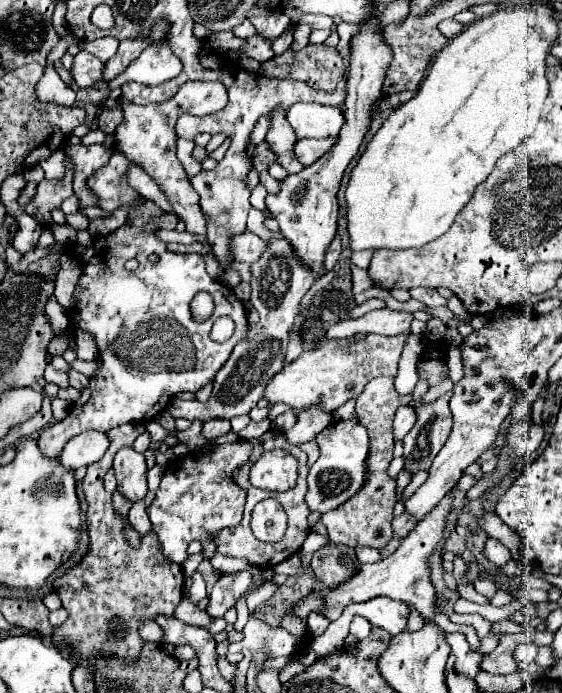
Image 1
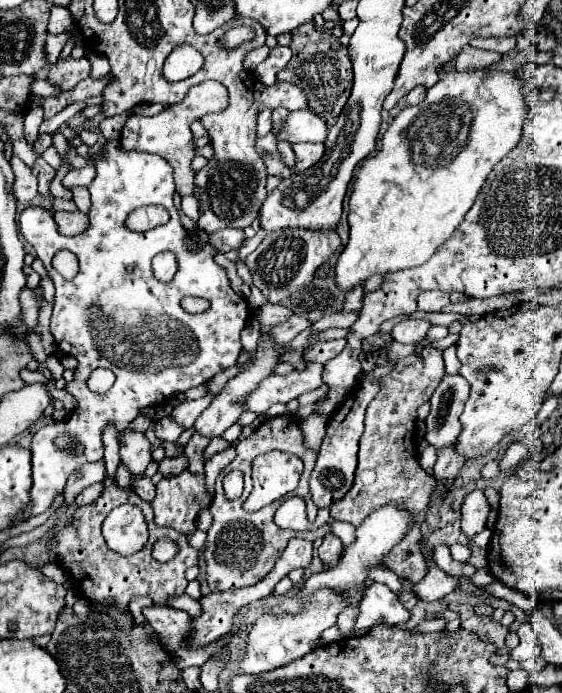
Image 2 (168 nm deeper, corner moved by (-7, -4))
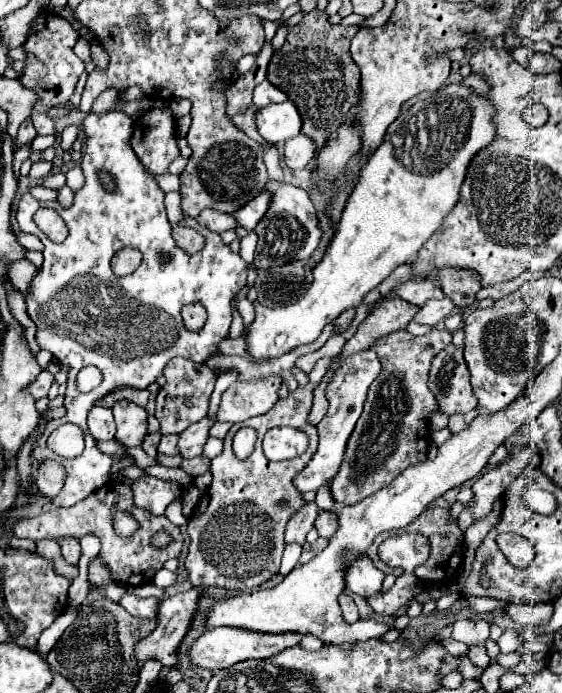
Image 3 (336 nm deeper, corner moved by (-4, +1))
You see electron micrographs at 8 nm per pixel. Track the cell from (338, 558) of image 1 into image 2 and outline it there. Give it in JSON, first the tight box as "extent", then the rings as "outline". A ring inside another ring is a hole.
{"extent":[318,532,344,566],"outline":[[[330,532],[330,534],[324,536],[324,542],[318,548],[318,554],[320,554],[324,566],[326,564],[336,564],[336,556],[340,556],[340,548],[344,548],[344,546],[342,546],[342,542],[336,534]]]}

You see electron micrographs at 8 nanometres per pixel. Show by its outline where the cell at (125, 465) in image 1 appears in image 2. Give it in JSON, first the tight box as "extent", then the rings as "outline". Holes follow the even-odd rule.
{"extent":[120,432,152,474],"outline":[[[124,432],[120,440],[120,458],[130,474],[142,474],[152,460],[150,442],[144,432]]]}

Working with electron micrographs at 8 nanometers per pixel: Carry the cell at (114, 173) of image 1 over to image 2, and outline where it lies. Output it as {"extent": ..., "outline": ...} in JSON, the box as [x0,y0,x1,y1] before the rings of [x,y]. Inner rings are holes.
{"extent":[18,138,250,518],"outline":[[[116,138],[116,140],[106,140],[106,144],[96,152],[96,160],[92,160],[92,166],[96,168],[96,178],[88,186],[88,192],[92,196],[92,206],[90,206],[90,212],[88,212],[90,224],[84,232],[80,232],[76,236],[60,234],[58,226],[56,226],[56,220],[54,220],[54,212],[44,208],[44,206],[28,206],[18,218],[22,236],[26,238],[26,242],[30,242],[34,246],[36,256],[44,262],[44,266],[48,266],[48,276],[54,280],[54,286],[56,286],[54,308],[58,312],[52,312],[50,332],[56,340],[58,350],[64,352],[64,354],[70,354],[78,360],[74,380],[70,384],[66,384],[66,390],[78,402],[76,410],[66,420],[50,422],[48,426],[40,428],[32,438],[32,446],[30,446],[30,450],[32,450],[30,504],[22,508],[22,516],[26,516],[26,518],[46,512],[52,506],[54,498],[58,494],[64,494],[64,486],[68,482],[68,476],[72,472],[76,472],[78,468],[82,468],[82,464],[86,464],[86,462],[104,462],[104,456],[102,456],[104,446],[102,446],[100,434],[102,434],[102,428],[108,422],[114,422],[118,428],[124,430],[140,414],[142,408],[158,406],[158,404],[170,400],[172,394],[186,392],[194,386],[200,386],[200,384],[208,382],[212,376],[216,376],[218,372],[234,366],[236,360],[238,360],[238,354],[242,350],[240,332],[248,324],[248,316],[250,316],[248,302],[230,288],[226,268],[218,266],[216,260],[214,260],[218,250],[212,244],[194,242],[190,238],[190,234],[186,232],[186,228],[180,224],[178,210],[172,204],[172,196],[174,196],[172,168],[168,168],[166,160],[160,160],[160,156],[152,156],[152,154],[122,150],[120,142]],[[148,204],[164,206],[170,212],[168,224],[156,226],[156,228],[146,230],[146,232],[128,230],[126,224],[124,224],[126,216],[132,210],[136,210],[140,206],[148,206]],[[60,250],[74,252],[78,262],[80,262],[80,270],[72,280],[64,280],[52,268],[52,258]],[[164,250],[174,252],[176,258],[178,258],[178,264],[180,264],[174,280],[168,282],[168,284],[158,282],[154,278],[152,266],[150,266],[152,258],[158,252],[164,252]],[[130,264],[134,264],[134,270],[126,272],[126,266],[130,266]],[[184,296],[206,298],[210,302],[208,312],[196,314],[196,316],[184,312],[180,308],[180,300]],[[96,368],[108,368],[116,374],[116,382],[106,394],[94,394],[86,386],[88,376]],[[60,432],[66,432],[66,434],[74,436],[78,442],[82,442],[82,446],[86,446],[84,456],[76,458],[76,456],[70,456],[66,452],[56,450],[52,442]]]}

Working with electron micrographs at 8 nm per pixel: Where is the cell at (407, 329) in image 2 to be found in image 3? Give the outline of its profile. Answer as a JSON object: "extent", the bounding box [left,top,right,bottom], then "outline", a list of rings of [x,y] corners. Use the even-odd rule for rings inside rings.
{"extent":[413,297,455,325],"outline":[[[443,297],[443,299],[429,299],[429,303],[425,303],[417,311],[417,315],[413,317],[413,321],[421,323],[421,325],[435,325],[441,319],[445,319],[453,309],[455,309],[455,305],[447,297]]]}

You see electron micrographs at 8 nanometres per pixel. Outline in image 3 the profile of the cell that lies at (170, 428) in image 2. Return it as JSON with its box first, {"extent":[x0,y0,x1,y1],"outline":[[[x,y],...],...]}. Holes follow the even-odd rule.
{"extent":[155,357,215,435],"outline":[[[175,357],[165,367],[165,379],[167,379],[167,383],[157,393],[155,417],[161,423],[163,435],[167,435],[167,433],[179,435],[181,431],[185,431],[185,427],[189,427],[191,423],[205,417],[205,411],[209,407],[209,397],[211,397],[213,385],[215,385],[215,373],[207,365],[197,365],[189,359]]]}

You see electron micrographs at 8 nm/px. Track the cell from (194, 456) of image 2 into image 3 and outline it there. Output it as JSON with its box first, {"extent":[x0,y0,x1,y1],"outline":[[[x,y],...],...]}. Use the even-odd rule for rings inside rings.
{"extent":[159,435,177,455],"outline":[[[163,435],[159,443],[159,453],[165,455],[177,455],[177,435]]]}

